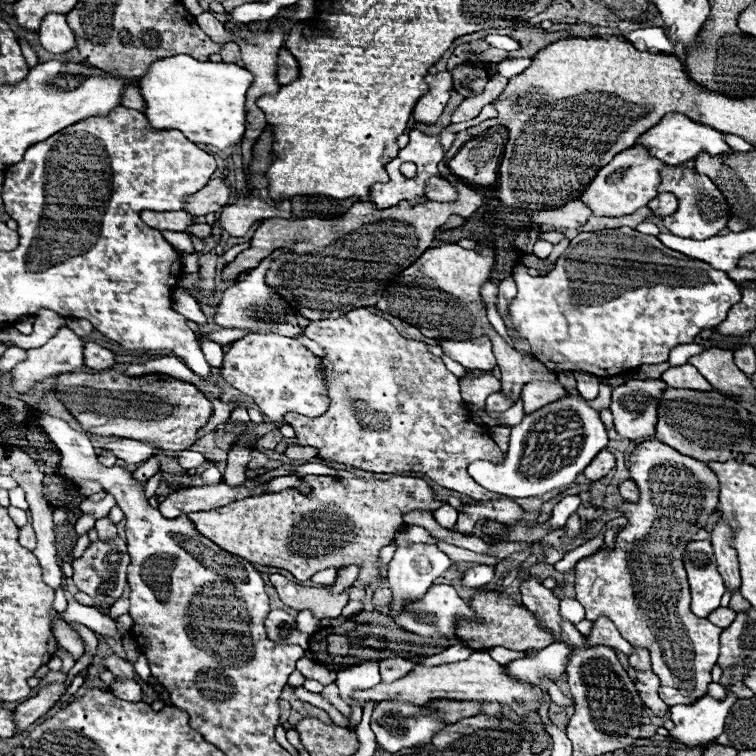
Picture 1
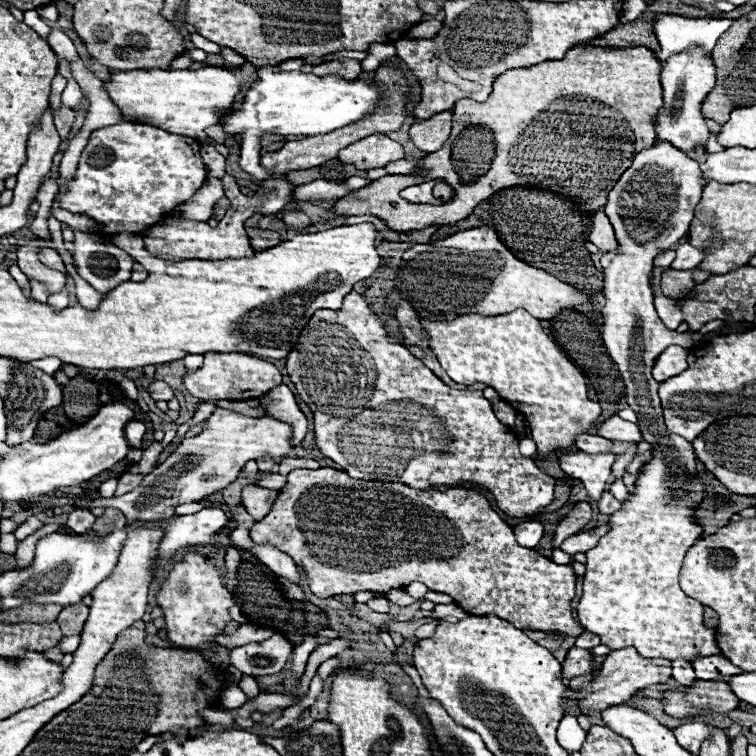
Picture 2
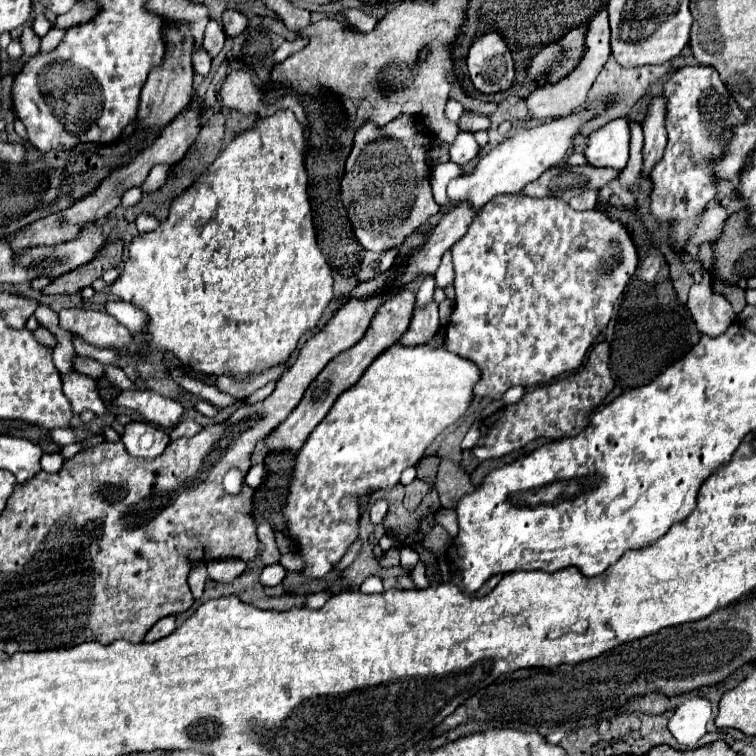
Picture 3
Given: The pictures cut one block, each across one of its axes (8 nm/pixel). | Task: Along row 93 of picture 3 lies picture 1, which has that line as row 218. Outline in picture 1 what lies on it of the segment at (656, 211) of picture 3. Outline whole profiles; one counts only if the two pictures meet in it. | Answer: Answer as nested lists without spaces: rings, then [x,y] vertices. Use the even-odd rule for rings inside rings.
[[[668,166],[662,170],[662,182],[658,186],[658,192],[672,192],[678,198],[678,210],[664,218],[664,226],[682,238],[710,238],[716,236],[722,228],[726,228],[726,222],[730,218],[730,208],[716,184],[708,176],[700,176],[694,170],[686,170],[680,166]]]

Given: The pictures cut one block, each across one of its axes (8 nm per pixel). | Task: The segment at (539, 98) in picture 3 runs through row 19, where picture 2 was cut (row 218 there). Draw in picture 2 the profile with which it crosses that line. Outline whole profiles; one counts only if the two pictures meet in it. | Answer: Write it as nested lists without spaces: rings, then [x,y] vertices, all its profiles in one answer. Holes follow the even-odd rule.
[[[598,210],[594,214],[594,220],[592,220],[592,232],[590,232],[590,242],[596,244],[600,250],[608,252],[608,250],[616,250],[618,248],[618,242],[616,242],[616,236],[614,236],[614,230],[612,230],[612,224],[608,222],[608,216]]]

